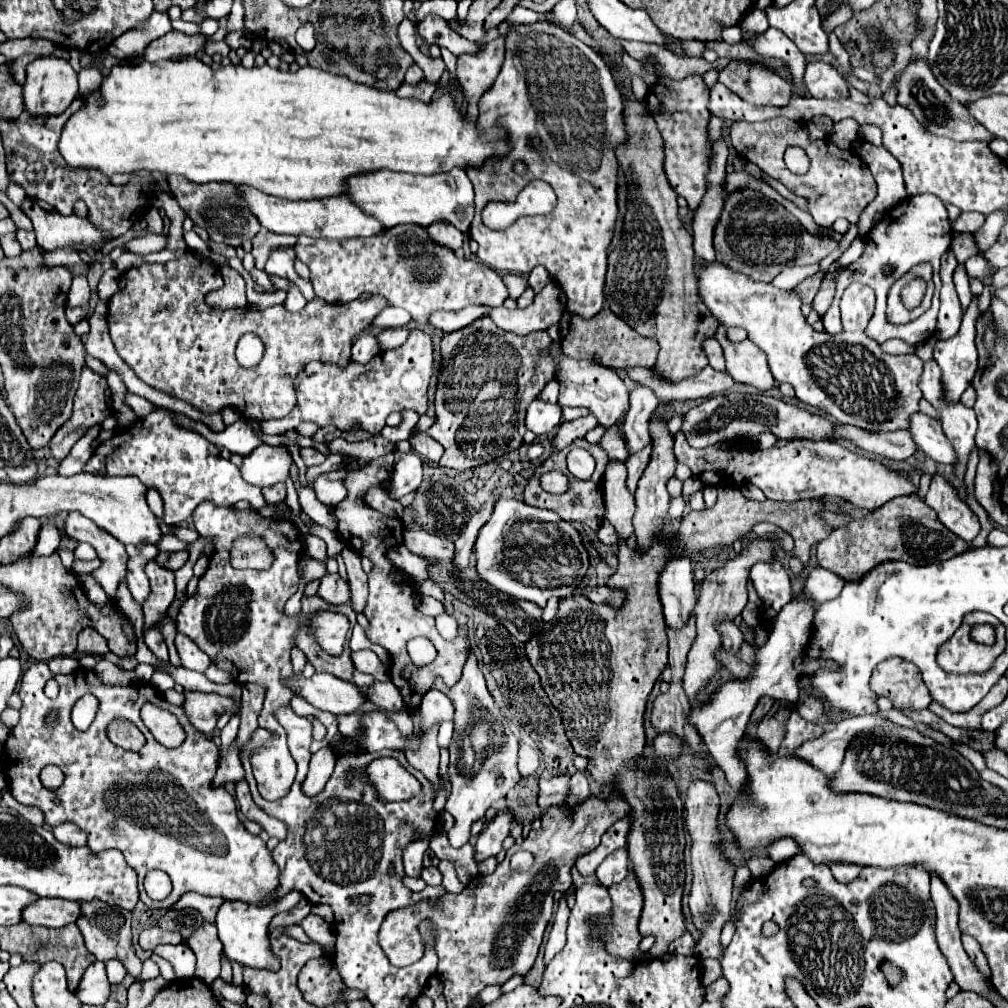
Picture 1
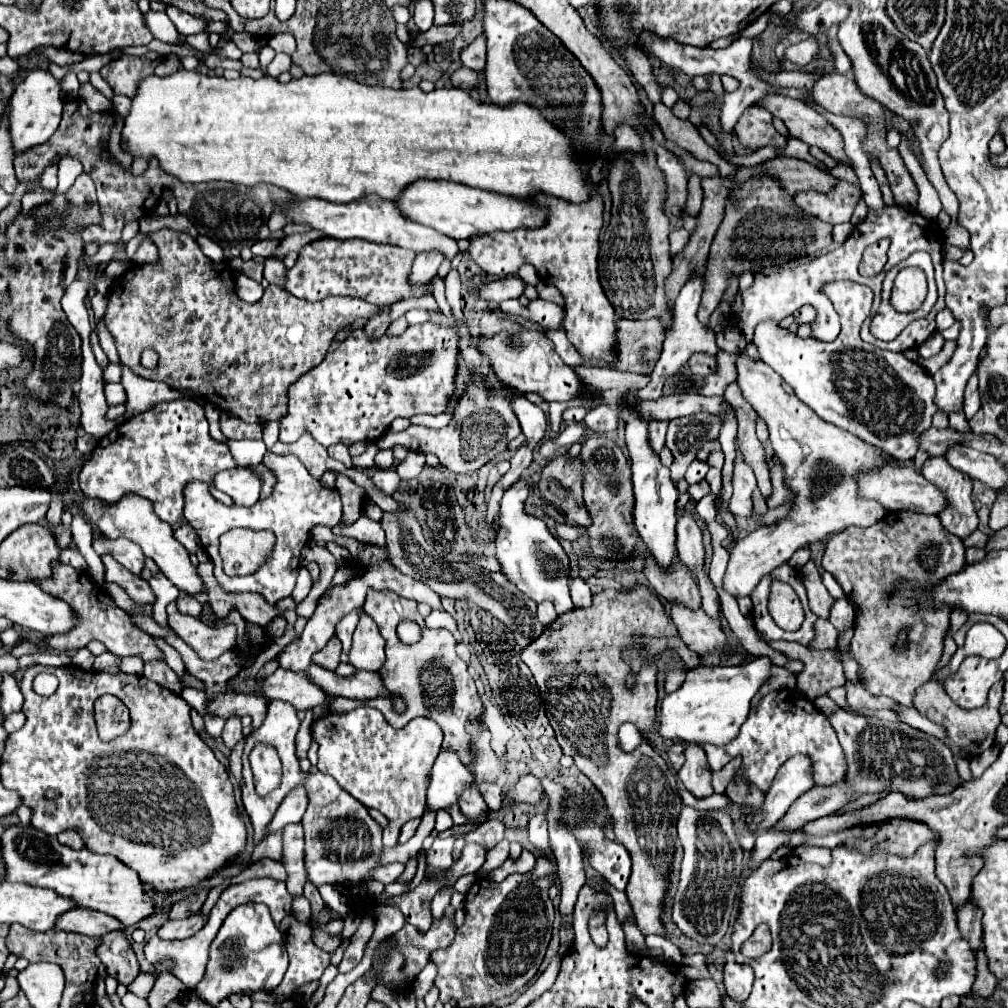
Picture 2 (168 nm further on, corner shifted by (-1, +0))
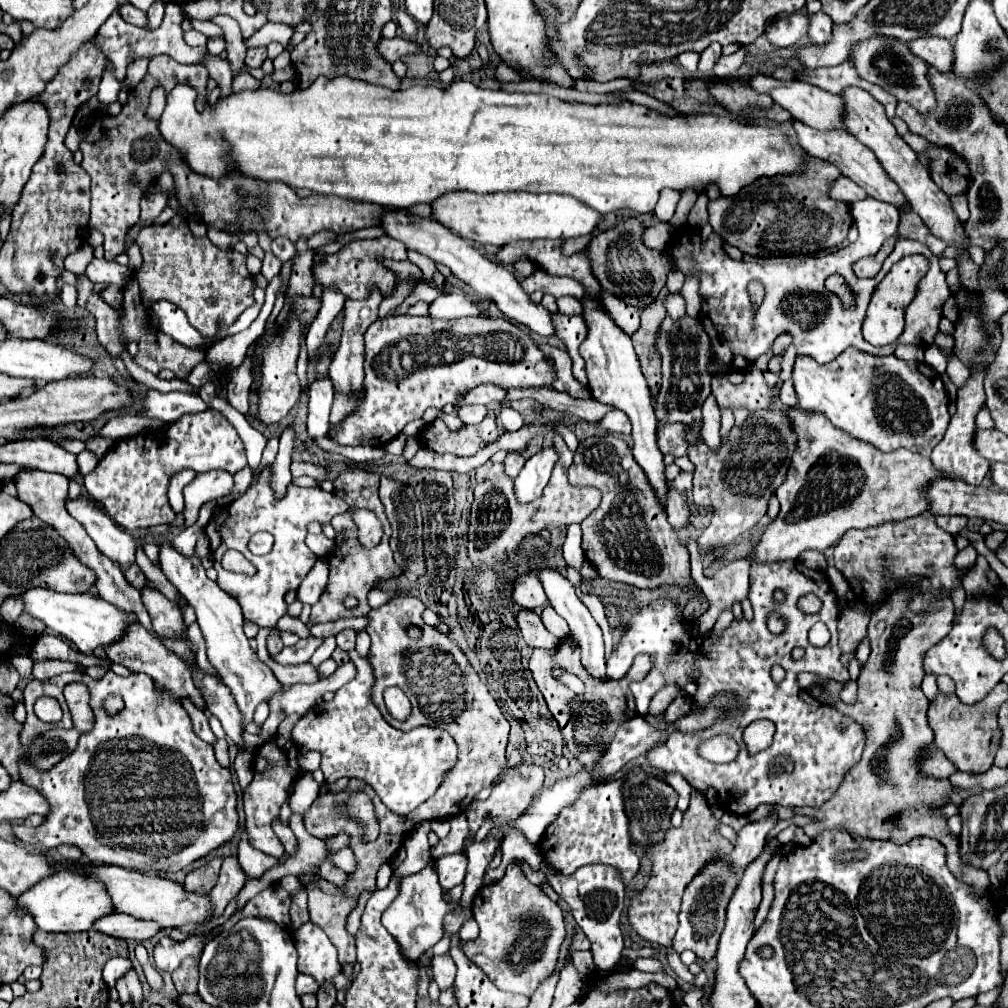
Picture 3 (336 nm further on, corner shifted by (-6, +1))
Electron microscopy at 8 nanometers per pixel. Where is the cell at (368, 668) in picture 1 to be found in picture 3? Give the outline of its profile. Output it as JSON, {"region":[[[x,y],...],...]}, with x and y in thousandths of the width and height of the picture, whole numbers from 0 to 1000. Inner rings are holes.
{"region":[[[342,624],[333,630],[333,639],[339,645],[346,647],[352,644],[353,626],[350,624]]]}

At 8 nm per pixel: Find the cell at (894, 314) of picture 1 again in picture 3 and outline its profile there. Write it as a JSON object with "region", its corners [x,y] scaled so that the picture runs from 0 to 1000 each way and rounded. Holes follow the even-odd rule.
{"region":[[[901,253],[887,261],[883,271],[869,285],[855,322],[855,330],[861,340],[873,344],[879,340],[887,340],[893,334],[893,330],[897,330],[897,309],[907,299],[909,283],[913,281],[917,271],[921,271],[921,257],[917,253]]]}

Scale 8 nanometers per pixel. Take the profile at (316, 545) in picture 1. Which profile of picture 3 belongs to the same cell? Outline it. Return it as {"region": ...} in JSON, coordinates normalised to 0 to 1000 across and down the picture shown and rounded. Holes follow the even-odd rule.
{"region":[[[315,555],[313,561],[308,564],[306,572],[302,572],[298,584],[296,584],[296,594],[300,598],[312,600],[317,590],[321,588],[321,582],[325,578],[325,557],[323,555]]]}

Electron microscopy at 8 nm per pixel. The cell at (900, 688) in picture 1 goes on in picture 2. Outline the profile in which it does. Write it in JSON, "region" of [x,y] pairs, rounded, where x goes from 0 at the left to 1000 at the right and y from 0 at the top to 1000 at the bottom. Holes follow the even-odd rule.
{"region":[[[882,508],[880,514],[862,524],[844,522],[832,530],[826,530],[820,538],[820,546],[816,552],[816,563],[826,569],[826,573],[834,579],[838,591],[848,599],[848,631],[844,637],[844,649],[856,663],[858,675],[856,681],[864,688],[876,688],[892,698],[906,700],[904,692],[908,685],[926,671],[930,657],[936,647],[936,631],[942,619],[943,603],[914,603],[912,587],[924,587],[926,581],[934,579],[939,571],[949,569],[957,562],[957,542],[951,534],[936,526],[934,518],[926,510],[908,510],[908,508]],[[900,625],[898,645],[890,645],[888,637],[892,627]]]}

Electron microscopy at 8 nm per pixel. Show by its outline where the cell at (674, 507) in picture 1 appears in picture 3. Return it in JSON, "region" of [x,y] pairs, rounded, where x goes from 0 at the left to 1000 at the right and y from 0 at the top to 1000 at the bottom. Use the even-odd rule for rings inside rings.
{"region":[[[677,467],[674,472],[667,477],[667,481],[669,480],[670,485],[674,489],[683,488],[686,487],[688,483],[687,475],[687,470]]]}

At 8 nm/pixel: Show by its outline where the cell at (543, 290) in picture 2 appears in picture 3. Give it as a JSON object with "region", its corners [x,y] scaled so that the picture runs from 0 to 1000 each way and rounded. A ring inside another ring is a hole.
{"region":[[[560,293],[560,295],[554,295],[552,301],[554,301],[554,309],[560,313],[575,313],[577,311],[577,301],[571,299],[571,295]]]}

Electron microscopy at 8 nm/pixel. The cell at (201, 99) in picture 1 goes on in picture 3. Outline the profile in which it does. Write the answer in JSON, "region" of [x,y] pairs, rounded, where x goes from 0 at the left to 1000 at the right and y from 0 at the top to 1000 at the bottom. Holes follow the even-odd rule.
{"region":[[[315,76],[306,88],[294,88],[290,92],[280,92],[274,88],[254,88],[254,90],[238,90],[230,92],[226,96],[216,96],[212,104],[206,100],[202,102],[202,108],[194,108],[196,90],[190,88],[190,84],[175,84],[165,94],[165,108],[161,116],[157,118],[157,128],[161,136],[181,152],[183,162],[198,174],[220,178],[226,172],[236,172],[240,176],[248,178],[260,178],[260,180],[278,180],[288,184],[290,188],[304,186],[317,193],[335,193],[335,195],[349,195],[353,199],[365,199],[379,205],[393,205],[393,207],[405,207],[413,201],[427,201],[433,195],[444,191],[444,189],[470,189],[470,191],[494,191],[494,189],[524,189],[524,191],[562,191],[565,195],[571,195],[573,199],[579,199],[579,203],[595,209],[605,211],[617,205],[623,205],[631,211],[643,211],[649,209],[649,203],[653,199],[653,191],[659,186],[667,188],[681,188],[688,186],[692,191],[700,188],[702,182],[710,182],[714,186],[716,193],[730,193],[736,186],[744,184],[752,176],[768,176],[768,174],[784,174],[792,172],[796,164],[796,148],[792,144],[786,144],[782,136],[770,128],[762,126],[742,126],[736,124],[732,118],[718,114],[683,114],[681,118],[675,116],[661,116],[655,114],[639,104],[631,102],[617,102],[617,104],[581,104],[581,102],[563,102],[556,100],[552,96],[544,94],[522,94],[522,92],[500,92],[500,90],[486,90],[476,88],[468,84],[466,80],[450,80],[444,88],[437,86],[407,86],[403,90],[389,90],[381,88],[363,80],[349,80],[347,76]]]}

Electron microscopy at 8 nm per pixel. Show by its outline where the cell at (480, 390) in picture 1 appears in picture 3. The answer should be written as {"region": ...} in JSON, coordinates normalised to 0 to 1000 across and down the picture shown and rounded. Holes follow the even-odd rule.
{"region":[[[482,412],[474,422],[460,422],[448,430],[438,416],[433,416],[417,428],[417,439],[433,449],[448,449],[454,453],[472,451],[482,441],[496,434],[490,412]]]}

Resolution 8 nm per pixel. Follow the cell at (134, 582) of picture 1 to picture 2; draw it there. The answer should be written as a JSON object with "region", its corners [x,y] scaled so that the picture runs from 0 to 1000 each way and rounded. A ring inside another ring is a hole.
{"region":[[[94,534],[92,536],[92,544],[98,552],[112,552],[120,562],[124,562],[126,565],[130,565],[132,569],[138,569],[138,565],[142,563],[142,558],[144,558],[144,552],[140,548],[140,544],[136,540],[132,540],[130,536],[126,534]]]}

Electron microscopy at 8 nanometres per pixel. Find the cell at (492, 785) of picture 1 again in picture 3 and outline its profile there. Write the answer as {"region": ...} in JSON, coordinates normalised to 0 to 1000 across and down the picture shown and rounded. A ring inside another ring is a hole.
{"region":[[[427,854],[419,864],[399,872],[397,888],[381,904],[379,918],[393,930],[399,939],[399,945],[409,953],[415,953],[421,943],[429,941],[438,932],[440,922],[437,914],[440,912],[440,906],[444,906],[444,902],[446,898],[440,894],[440,882],[435,876],[431,854]]]}

